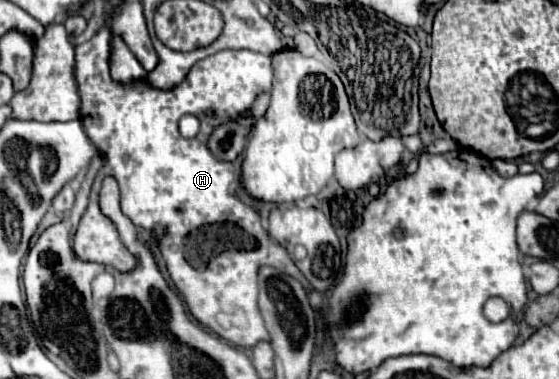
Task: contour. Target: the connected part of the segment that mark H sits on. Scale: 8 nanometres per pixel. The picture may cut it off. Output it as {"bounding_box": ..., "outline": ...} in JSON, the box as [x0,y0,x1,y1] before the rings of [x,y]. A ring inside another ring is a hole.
{"bounding_box":[74,30,310,348],"outline":[[[100,30],[94,38],[80,44],[76,48],[76,80],[82,98],[80,120],[88,138],[98,146],[98,150],[106,156],[104,168],[98,172],[90,206],[84,212],[80,226],[74,234],[74,252],[82,262],[98,262],[110,266],[110,242],[114,224],[110,218],[98,212],[98,194],[102,180],[106,176],[116,178],[122,196],[122,212],[140,228],[162,228],[162,252],[166,256],[168,272],[180,290],[190,314],[206,326],[210,332],[230,340],[232,344],[240,344],[246,348],[254,348],[254,344],[262,340],[270,340],[262,314],[258,310],[258,270],[262,266],[272,266],[284,274],[292,274],[302,286],[308,290],[310,284],[298,272],[296,264],[290,260],[286,248],[274,242],[268,230],[260,224],[260,214],[248,206],[244,206],[238,198],[228,194],[230,182],[234,180],[234,164],[226,164],[224,160],[214,160],[214,154],[206,148],[206,140],[210,132],[218,124],[236,120],[242,112],[250,110],[256,102],[258,94],[270,92],[272,86],[272,56],[250,52],[250,50],[222,50],[216,52],[190,70],[186,80],[172,90],[156,90],[148,82],[120,84],[110,78],[110,30]],[[206,110],[214,110],[216,116],[206,116]],[[184,114],[192,114],[200,120],[200,132],[196,138],[186,140],[178,132],[178,122]]]}

